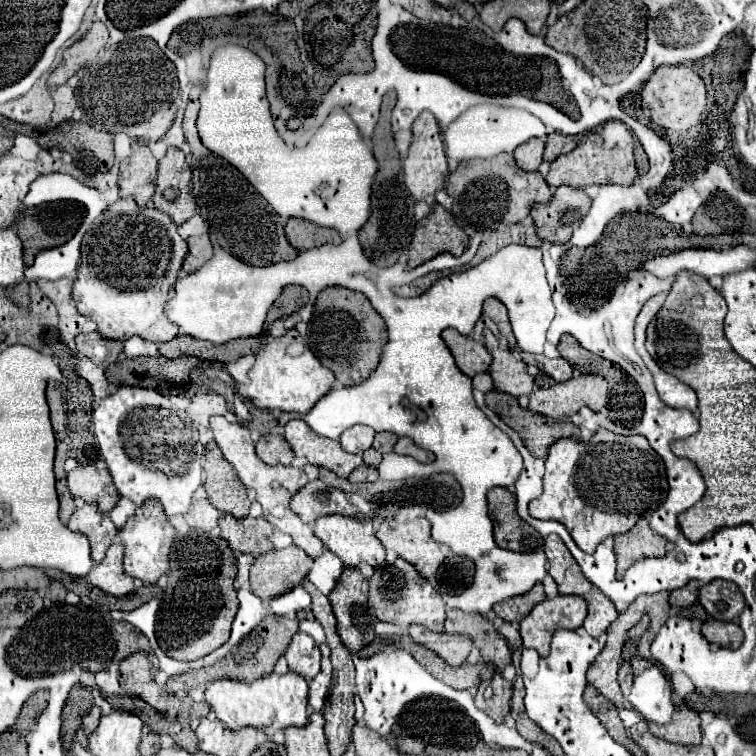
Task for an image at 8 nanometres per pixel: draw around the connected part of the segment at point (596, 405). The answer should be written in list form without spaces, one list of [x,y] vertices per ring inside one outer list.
[[[581,374],[567,382],[555,382],[549,388],[537,388],[529,394],[529,410],[553,420],[573,416],[581,406],[601,410],[608,404],[607,380],[599,374]]]

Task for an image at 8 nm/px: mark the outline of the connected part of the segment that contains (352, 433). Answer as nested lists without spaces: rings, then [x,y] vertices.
[[[357,424],[357,426],[347,428],[347,430],[341,434],[339,442],[341,442],[341,446],[343,446],[347,452],[351,452],[351,454],[363,454],[367,448],[371,448],[373,436],[375,436],[375,430],[373,430],[373,428]]]

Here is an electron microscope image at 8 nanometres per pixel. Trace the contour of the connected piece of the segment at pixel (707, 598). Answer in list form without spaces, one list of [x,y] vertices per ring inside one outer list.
[[[719,578],[711,580],[699,590],[699,602],[705,606],[711,618],[725,622],[735,620],[745,608],[745,598],[737,584]]]

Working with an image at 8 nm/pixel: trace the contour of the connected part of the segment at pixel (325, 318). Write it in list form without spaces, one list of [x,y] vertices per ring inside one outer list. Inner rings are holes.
[[[331,286],[321,292],[313,306],[313,316],[307,330],[307,340],[309,338],[341,338],[341,350],[337,350],[337,356],[329,356],[329,370],[333,370],[335,378],[343,386],[351,386],[365,380],[377,368],[381,346],[387,342],[387,328],[383,328],[383,318],[373,310],[365,294]]]

